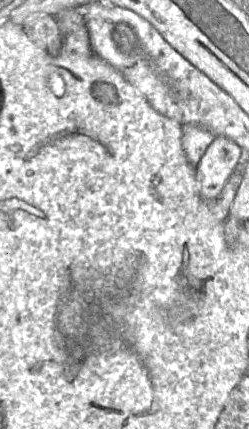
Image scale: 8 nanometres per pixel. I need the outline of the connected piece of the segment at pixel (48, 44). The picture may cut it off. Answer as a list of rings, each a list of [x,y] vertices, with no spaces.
[[[38,16],[27,21],[23,29],[28,38],[51,56],[63,49],[62,38],[55,17]]]

